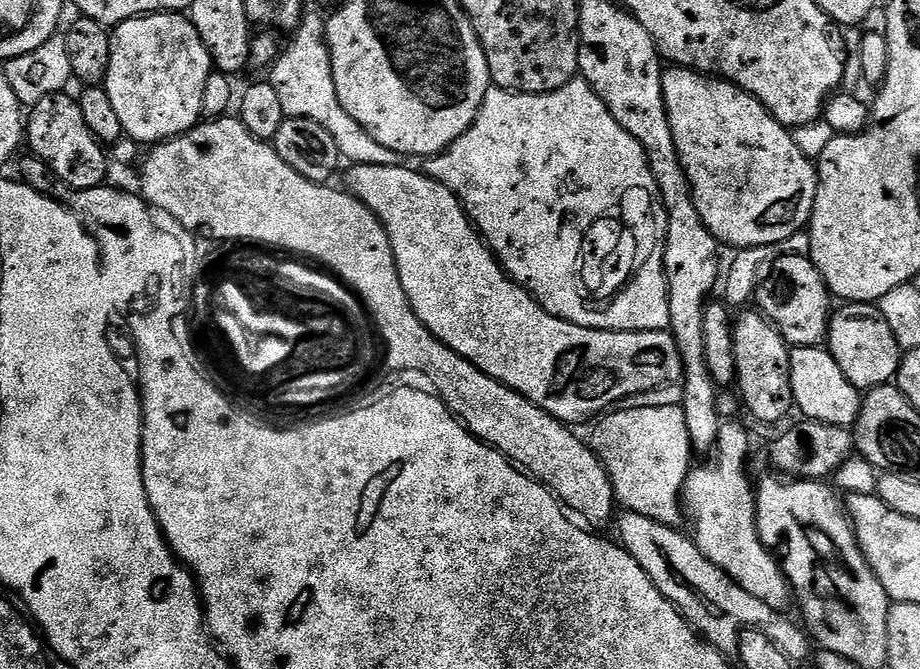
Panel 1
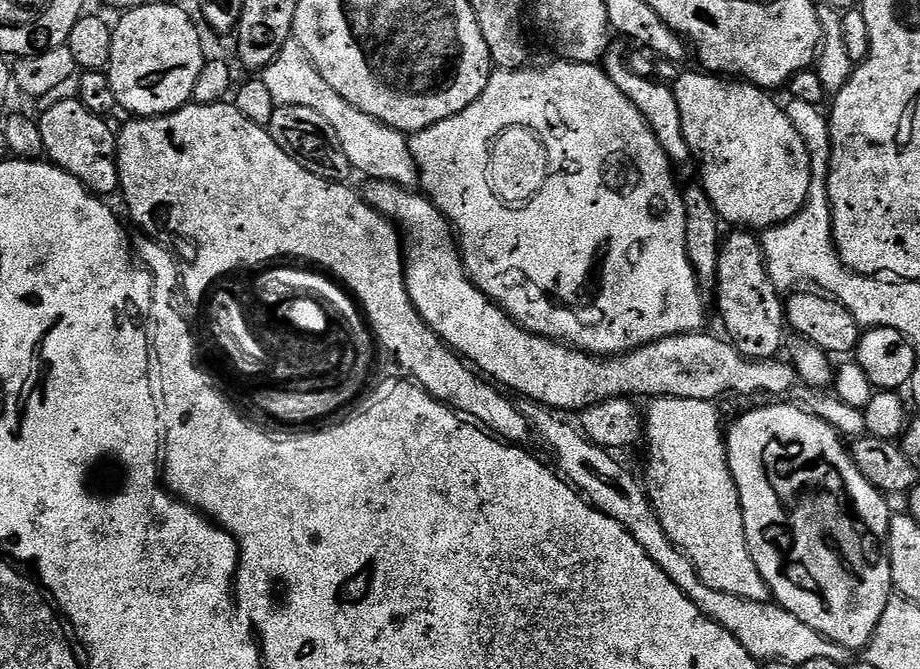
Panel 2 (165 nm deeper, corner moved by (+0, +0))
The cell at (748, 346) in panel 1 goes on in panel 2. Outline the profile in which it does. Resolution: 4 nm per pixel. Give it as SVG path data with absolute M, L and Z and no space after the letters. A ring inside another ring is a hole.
M732 230L723 237L716 275L716 308L724 319L727 339L746 358L774 360L781 355L786 333L786 304L766 270L759 235L748 230Z

